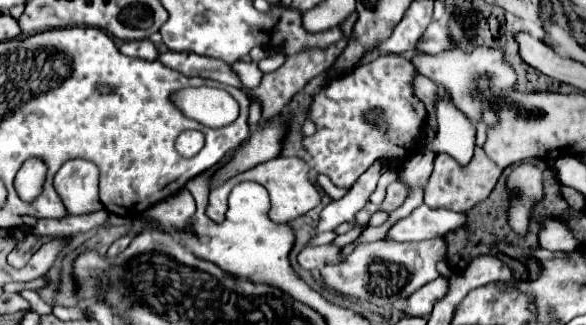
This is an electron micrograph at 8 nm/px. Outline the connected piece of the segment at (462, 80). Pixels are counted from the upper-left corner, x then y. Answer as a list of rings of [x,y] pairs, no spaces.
[[[475,48],[473,52],[463,52],[463,50],[449,50],[441,52],[435,56],[429,54],[417,54],[413,60],[415,68],[431,78],[435,84],[445,88],[451,94],[453,104],[469,118],[479,120],[483,108],[489,106],[489,100],[495,92],[495,88],[509,88],[509,84],[515,82],[515,72],[509,68],[503,60],[501,50],[491,50],[491,48]]]

